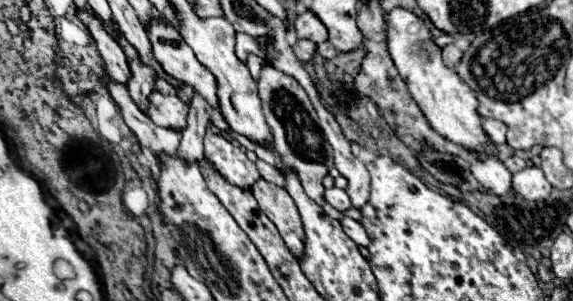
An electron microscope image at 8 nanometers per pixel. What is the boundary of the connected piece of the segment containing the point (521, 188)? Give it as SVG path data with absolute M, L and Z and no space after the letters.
M526 166L524 170L512 174L512 190L526 200L544 200L552 192L552 184L546 180L540 166Z

